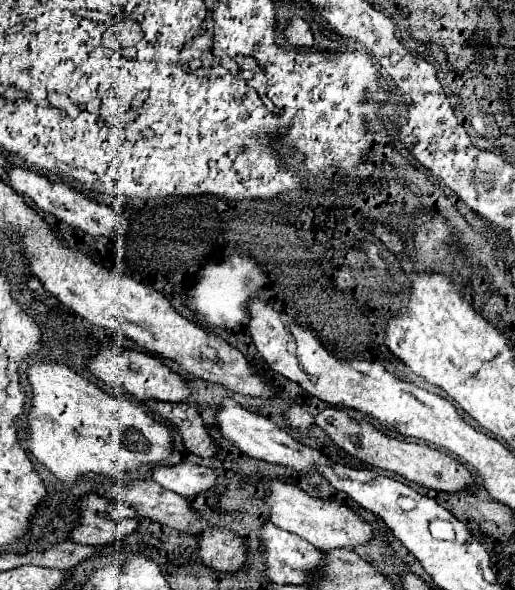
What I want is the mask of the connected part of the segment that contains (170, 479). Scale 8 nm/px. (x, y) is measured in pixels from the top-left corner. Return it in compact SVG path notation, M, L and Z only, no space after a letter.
M180 462L176 466L156 466L152 468L152 480L156 480L162 488L172 490L184 498L198 496L216 486L216 470L208 466L200 466L194 462Z

